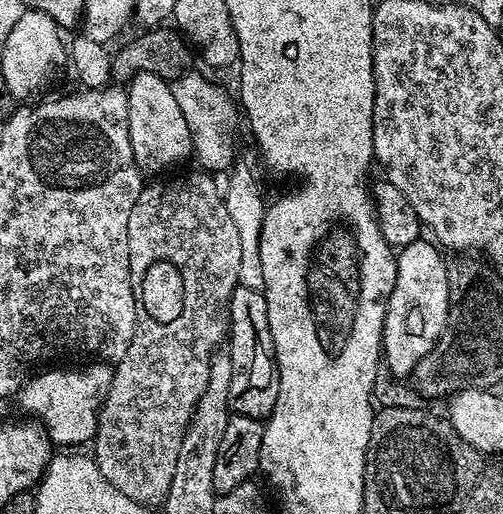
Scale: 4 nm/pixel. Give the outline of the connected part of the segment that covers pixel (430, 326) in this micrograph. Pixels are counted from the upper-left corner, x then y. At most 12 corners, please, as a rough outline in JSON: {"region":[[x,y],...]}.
{"region":[[397,251],[384,366],[409,379],[450,318],[443,251]]}

